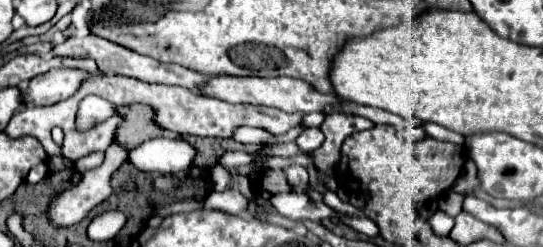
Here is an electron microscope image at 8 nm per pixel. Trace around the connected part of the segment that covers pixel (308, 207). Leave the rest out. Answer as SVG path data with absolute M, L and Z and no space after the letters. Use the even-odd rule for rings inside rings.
M275 194L269 198L271 206L285 218L291 220L315 220L321 222L325 218L333 218L333 216L341 216L337 212L333 212L327 204L323 202L313 202L309 200L307 194Z

